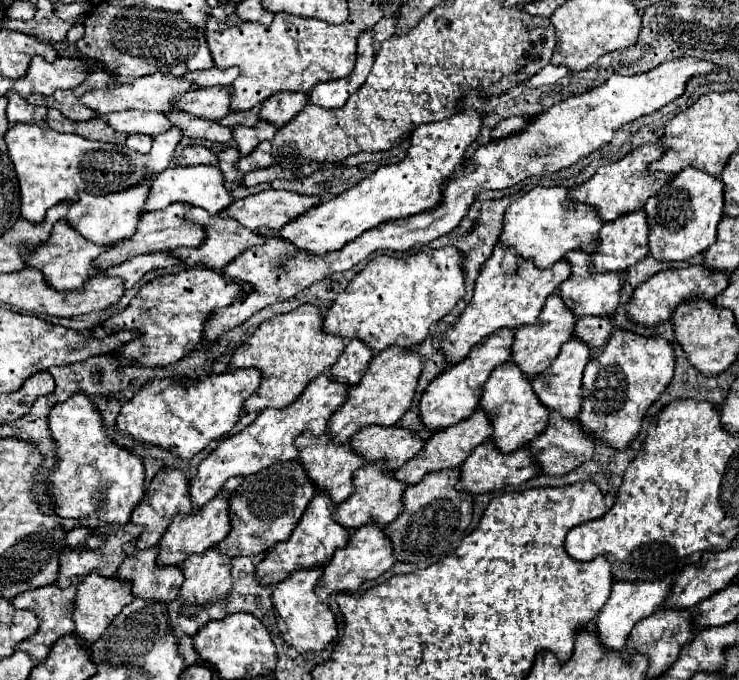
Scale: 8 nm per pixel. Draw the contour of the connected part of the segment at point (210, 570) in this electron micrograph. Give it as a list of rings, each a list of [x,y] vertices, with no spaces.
[[[218,548],[206,550],[204,556],[190,556],[186,562],[182,562],[182,574],[184,582],[180,594],[174,602],[168,604],[168,622],[176,638],[194,636],[210,620],[222,620],[226,616],[226,592],[232,584],[230,558],[222,556]]]

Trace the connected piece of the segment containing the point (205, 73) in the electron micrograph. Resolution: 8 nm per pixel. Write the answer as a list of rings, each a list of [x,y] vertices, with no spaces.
[[[236,66],[226,68],[226,70],[210,68],[210,70],[202,70],[202,72],[192,72],[192,74],[188,74],[188,76],[190,76],[190,80],[194,80],[194,84],[198,84],[200,88],[216,86],[216,84],[230,86],[230,82],[234,82],[234,78],[238,76],[238,68],[236,68]]]

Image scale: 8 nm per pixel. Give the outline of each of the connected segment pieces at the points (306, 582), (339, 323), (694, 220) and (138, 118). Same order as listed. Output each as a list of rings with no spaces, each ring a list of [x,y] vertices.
[[[322,570],[292,572],[286,580],[274,584],[274,590],[272,590],[272,604],[274,604],[278,632],[284,638],[284,642],[290,644],[292,648],[298,648],[300,654],[322,652],[338,634],[336,618],[334,618],[332,610],[322,602],[314,602],[314,586],[316,586],[320,574],[322,574]]]
[[[454,246],[440,250],[420,250],[408,258],[390,258],[388,254],[380,254],[350,280],[344,292],[334,298],[332,306],[324,314],[322,330],[340,338],[358,338],[374,352],[382,352],[390,346],[414,348],[428,336],[430,326],[446,316],[446,312],[450,312],[460,300],[464,292],[464,276],[460,264],[462,254]]]
[[[686,168],[674,176],[668,182],[668,188],[654,194],[644,206],[650,226],[650,256],[662,262],[682,262],[704,252],[716,240],[716,226],[722,220],[722,208],[722,182],[716,176],[696,168]]]
[[[124,110],[124,112],[110,112],[106,122],[116,132],[126,134],[148,134],[156,136],[172,128],[170,120],[160,112],[142,112],[142,110]]]

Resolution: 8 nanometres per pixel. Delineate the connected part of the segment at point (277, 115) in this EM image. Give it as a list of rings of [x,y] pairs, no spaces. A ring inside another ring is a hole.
[[[282,94],[274,96],[274,100],[268,100],[268,104],[262,104],[260,108],[260,120],[264,122],[274,122],[278,128],[282,128],[290,118],[294,118],[304,106],[306,106],[306,96],[298,94]]]

